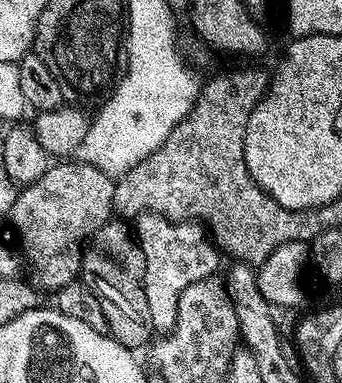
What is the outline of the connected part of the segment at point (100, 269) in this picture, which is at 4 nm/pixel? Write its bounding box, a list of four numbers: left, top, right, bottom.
[81,218,156,350]

